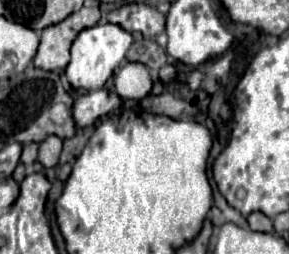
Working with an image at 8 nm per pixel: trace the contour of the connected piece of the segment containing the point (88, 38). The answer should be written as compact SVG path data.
M105 22L105 24L97 24L97 26L81 30L71 48L71 62L65 68L69 84L75 90L85 90L85 92L103 88L105 82L119 68L119 64L125 60L129 46L131 46L131 34L125 28L121 28L119 24Z

